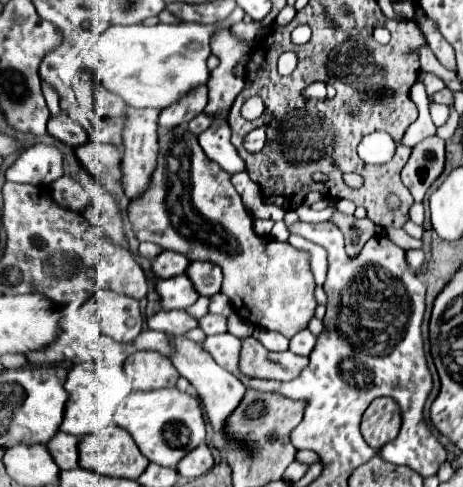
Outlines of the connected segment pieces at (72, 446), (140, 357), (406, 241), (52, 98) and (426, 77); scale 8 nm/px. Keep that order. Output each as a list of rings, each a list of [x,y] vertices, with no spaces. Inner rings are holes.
[[[58,431],[48,441],[46,447],[52,453],[52,457],[60,469],[76,469],[78,467],[78,439],[74,435]]]
[[[138,351],[130,355],[124,363],[124,373],[136,391],[176,387],[180,377],[172,361],[164,359],[164,355],[156,355],[156,351]]]
[[[386,229],[386,237],[402,249],[418,249],[422,245],[418,239],[412,239],[410,235],[406,235],[404,229]]]
[[[42,83],[42,91],[44,91],[44,97],[46,97],[46,103],[48,103],[50,113],[52,113],[52,115],[54,115],[54,113],[60,113],[62,109],[60,109],[60,105],[58,105],[58,93],[56,93],[56,89],[52,89],[50,83]]]
[[[422,71],[422,83],[424,83],[424,87],[426,87],[428,97],[430,97],[432,93],[436,93],[436,91],[444,89],[442,79],[440,79],[438,75],[434,75],[434,73],[428,73],[428,71]]]

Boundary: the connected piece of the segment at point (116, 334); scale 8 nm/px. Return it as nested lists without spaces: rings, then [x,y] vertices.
[[[98,291],[88,303],[100,329],[118,343],[130,343],[142,331],[144,319],[138,301],[120,293]]]

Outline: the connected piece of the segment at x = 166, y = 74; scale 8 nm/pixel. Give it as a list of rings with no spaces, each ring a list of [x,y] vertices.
[[[236,7],[230,17],[215,25],[188,21],[172,25],[114,25],[100,35],[94,49],[86,55],[84,71],[132,107],[168,107],[192,87],[208,81],[210,71],[206,69],[206,59],[210,55],[212,35],[217,29],[231,28],[234,23],[242,21],[242,17],[242,9]]]

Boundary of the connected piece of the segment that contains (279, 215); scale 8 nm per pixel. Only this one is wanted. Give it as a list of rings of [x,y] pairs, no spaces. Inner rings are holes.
[[[238,173],[238,175],[232,175],[232,183],[236,187],[236,191],[242,195],[244,199],[244,205],[248,207],[248,211],[254,215],[254,217],[262,217],[262,219],[272,219],[272,221],[282,221],[286,211],[276,207],[276,205],[268,205],[268,203],[262,203],[262,191],[260,187],[246,175],[246,173]]]

